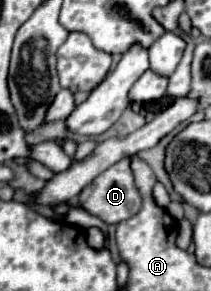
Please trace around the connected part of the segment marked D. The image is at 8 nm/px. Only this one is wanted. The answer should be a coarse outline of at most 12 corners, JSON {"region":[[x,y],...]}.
{"region":[[130,159],[80,191],[80,207],[108,225],[130,219],[142,199]]}

